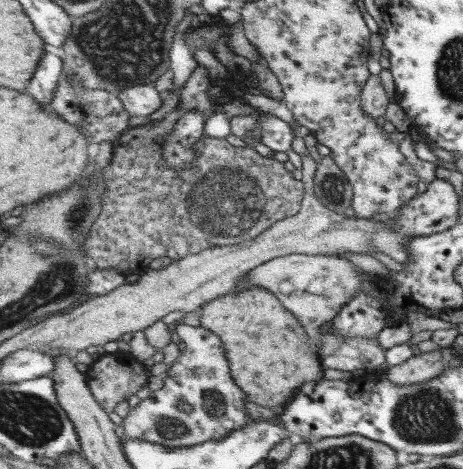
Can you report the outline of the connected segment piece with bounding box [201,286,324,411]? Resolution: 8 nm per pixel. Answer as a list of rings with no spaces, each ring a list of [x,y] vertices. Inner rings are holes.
[[[252,286],[242,293],[235,292],[205,304],[202,310],[202,326],[224,338],[234,368],[234,378],[249,394],[251,402],[280,411],[297,395],[303,384],[323,379],[324,367],[314,339],[306,334],[302,328],[302,321],[269,289]]]

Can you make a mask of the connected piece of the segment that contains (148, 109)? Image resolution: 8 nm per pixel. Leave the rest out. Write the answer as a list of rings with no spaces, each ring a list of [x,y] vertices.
[[[140,85],[124,89],[120,97],[133,116],[150,116],[164,106],[164,98],[154,85]]]

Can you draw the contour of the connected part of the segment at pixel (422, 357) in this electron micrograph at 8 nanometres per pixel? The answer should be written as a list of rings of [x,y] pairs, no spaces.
[[[440,350],[413,354],[408,361],[386,370],[385,375],[394,384],[422,384],[445,370]]]

